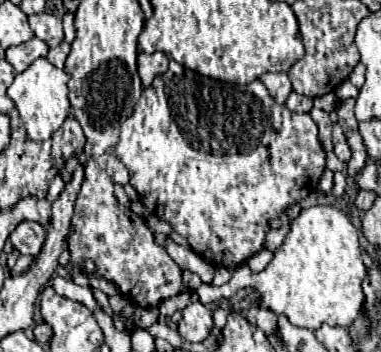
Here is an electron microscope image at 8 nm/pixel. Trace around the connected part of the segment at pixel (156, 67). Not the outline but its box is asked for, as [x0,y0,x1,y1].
[137,53,169,87]

